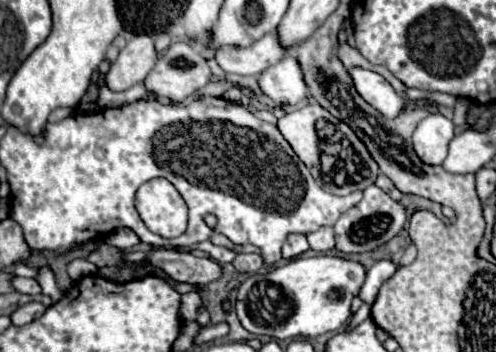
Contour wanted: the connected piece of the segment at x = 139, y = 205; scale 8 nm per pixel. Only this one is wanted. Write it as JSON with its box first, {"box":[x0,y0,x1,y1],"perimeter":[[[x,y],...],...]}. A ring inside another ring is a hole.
{"box":[135,177,188,238],"perimeter":[[[164,177],[140,185],[135,207],[147,228],[164,238],[180,236],[187,228],[188,207],[176,187]]]}

